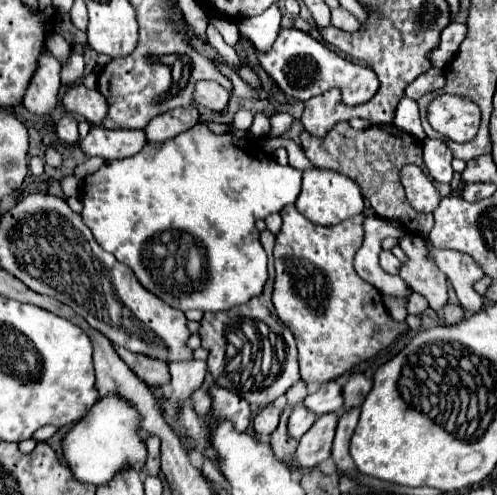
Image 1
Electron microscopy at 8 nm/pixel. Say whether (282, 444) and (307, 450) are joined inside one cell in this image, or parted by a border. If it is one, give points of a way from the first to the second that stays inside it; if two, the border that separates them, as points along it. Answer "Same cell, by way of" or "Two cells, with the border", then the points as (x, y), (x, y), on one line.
Two cells, with the border (298, 441), (298, 446), (295, 452), (296, 465), (299, 465), (300, 467), (306, 469)

